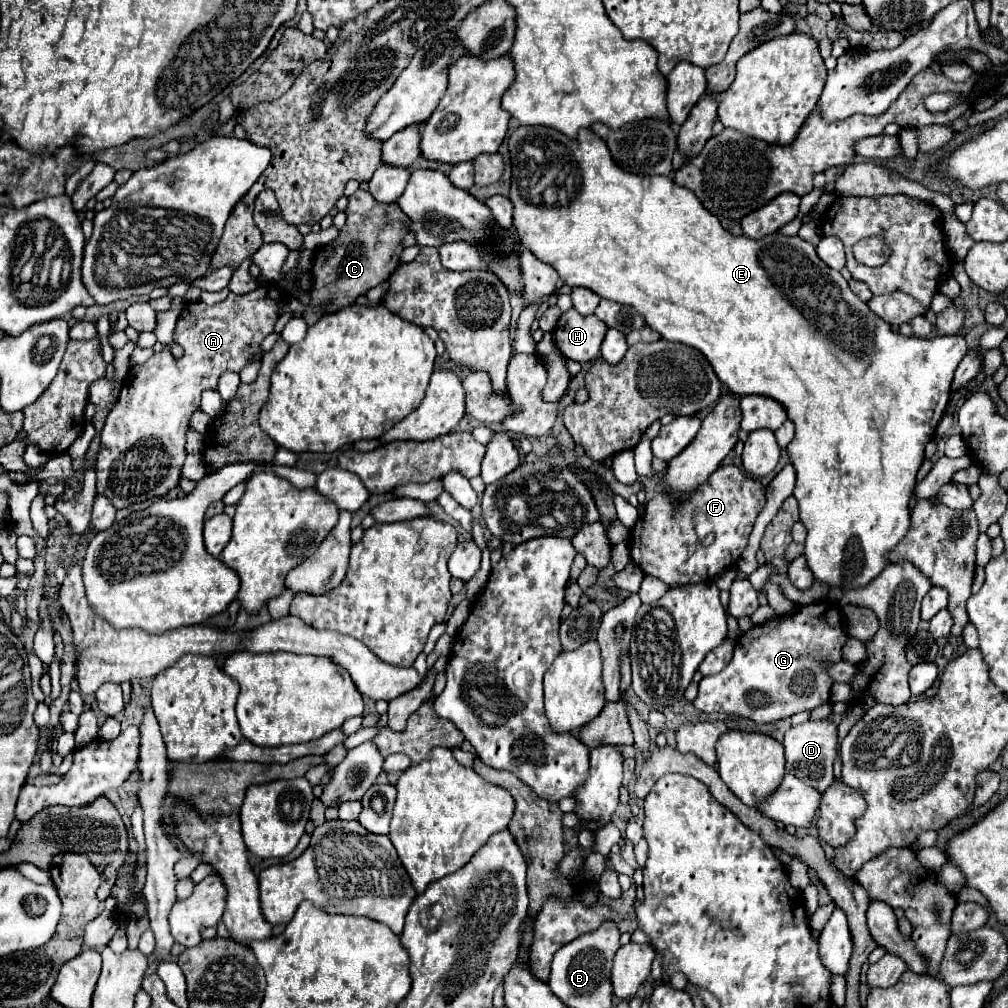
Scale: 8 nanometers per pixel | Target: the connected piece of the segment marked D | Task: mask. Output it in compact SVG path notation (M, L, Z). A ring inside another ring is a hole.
M808 720L804 724L790 726L782 744L786 750L786 770L814 786L814 790L828 790L828 786L834 782L832 766L838 752L838 726L830 720Z

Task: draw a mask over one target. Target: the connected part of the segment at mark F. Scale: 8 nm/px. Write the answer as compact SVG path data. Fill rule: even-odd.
M720 466L716 474L712 474L712 478L708 478L708 482L704 482L704 486L700 486L700 490L692 494L692 498L684 504L684 510L680 510L680 514L672 514L670 510L672 506L668 506L668 498L664 498L664 494L654 496L646 504L644 514L638 518L638 522L632 528L630 558L644 574L662 580L668 588L714 580L722 570L734 566L738 558L742 556L748 544L748 536L752 532L754 520L764 508L764 504L766 504L764 486L758 480L748 478L736 466ZM702 538L712 538L712 542L704 546Z

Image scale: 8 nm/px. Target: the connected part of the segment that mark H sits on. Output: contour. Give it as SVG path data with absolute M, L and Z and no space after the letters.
M574 308L564 312L554 328L554 344L566 360L592 362L598 356L608 326L596 316L576 314Z

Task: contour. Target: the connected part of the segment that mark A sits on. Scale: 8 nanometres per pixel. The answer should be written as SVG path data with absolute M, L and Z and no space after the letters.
M260 284L256 290L238 296L228 294L226 300L208 306L204 302L186 304L182 310L174 338L184 348L182 358L174 358L168 348L160 354L154 354L144 364L132 366L122 382L122 390L118 396L116 406L106 418L106 424L100 432L100 452L94 460L94 472L98 478L98 494L104 494L114 508L126 508L136 502L152 500L166 496L172 488L178 486L178 476L182 472L182 464L186 458L184 442L186 442L186 428L190 426L190 414L200 408L200 394L206 388L218 388L218 378L226 370L240 372L250 360L258 360L262 356L260 342L274 330L278 320L278 304L282 302L284 294L274 284Z

